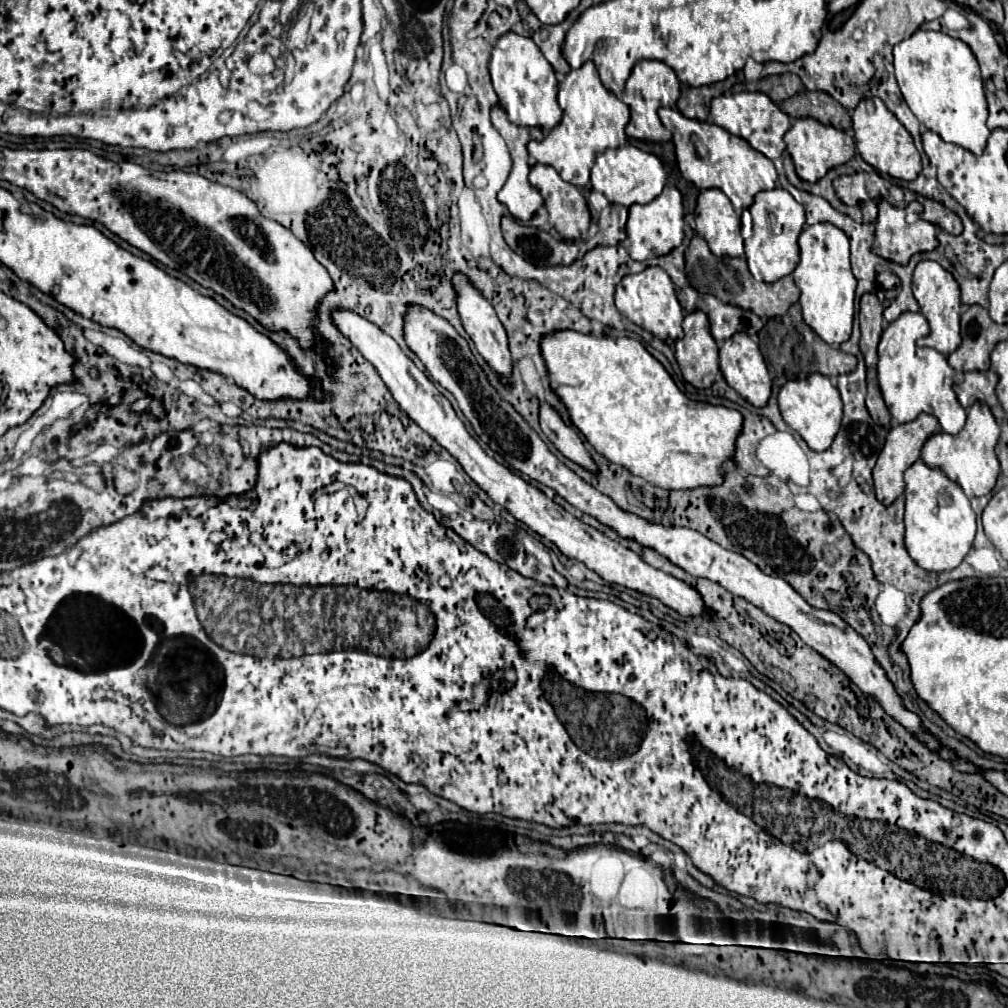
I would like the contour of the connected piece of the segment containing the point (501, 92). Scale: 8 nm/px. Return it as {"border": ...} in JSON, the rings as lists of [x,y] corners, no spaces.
{"border":[[[513,31],[501,35],[495,43],[493,57],[489,63],[491,81],[499,97],[499,105],[515,125],[553,129],[561,121],[561,109],[557,105],[557,79],[551,63],[545,59],[541,49],[529,37],[521,37]]]}

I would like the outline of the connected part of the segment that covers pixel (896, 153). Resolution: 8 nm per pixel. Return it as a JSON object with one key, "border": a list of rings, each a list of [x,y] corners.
{"border":[[[861,99],[853,111],[855,145],[861,157],[873,165],[879,173],[887,173],[895,179],[913,181],[921,173],[921,155],[909,135],[909,131],[897,121],[897,117],[885,107],[881,99]]]}

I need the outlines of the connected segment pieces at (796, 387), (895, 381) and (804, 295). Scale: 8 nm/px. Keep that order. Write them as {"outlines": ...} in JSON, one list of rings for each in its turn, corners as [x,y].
{"outlines":[[[[811,373],[807,379],[799,381],[787,381],[779,391],[779,409],[785,423],[797,431],[813,451],[825,451],[833,443],[843,415],[843,403],[837,387],[833,387],[821,373]]],[[[901,313],[893,323],[887,325],[879,341],[879,387],[897,423],[909,423],[919,413],[929,413],[939,419],[939,425],[945,433],[957,435],[963,429],[967,417],[953,391],[957,373],[947,363],[943,353],[917,345],[917,341],[927,335],[929,323],[921,313]]],[[[817,223],[799,235],[801,261],[793,271],[795,285],[801,291],[801,307],[805,323],[829,345],[841,345],[851,335],[853,299],[857,281],[849,265],[849,239],[831,223]]]]}

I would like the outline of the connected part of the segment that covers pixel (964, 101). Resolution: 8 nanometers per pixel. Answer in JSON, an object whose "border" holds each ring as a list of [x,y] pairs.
{"border":[[[919,29],[895,45],[893,55],[897,83],[913,115],[943,141],[961,145],[975,155],[983,153],[991,131],[985,125],[987,101],[979,63],[969,45],[947,33]]]}

